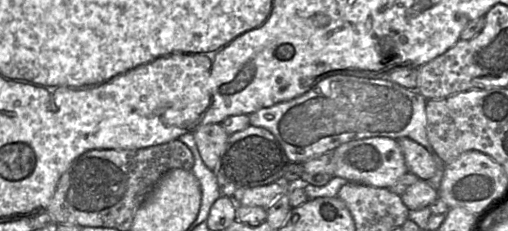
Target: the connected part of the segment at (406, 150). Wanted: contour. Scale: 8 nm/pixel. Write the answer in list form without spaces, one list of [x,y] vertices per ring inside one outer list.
[[[403,137],[396,140],[399,142],[408,172],[423,180],[431,179],[437,171],[437,163],[431,153],[410,138]]]

